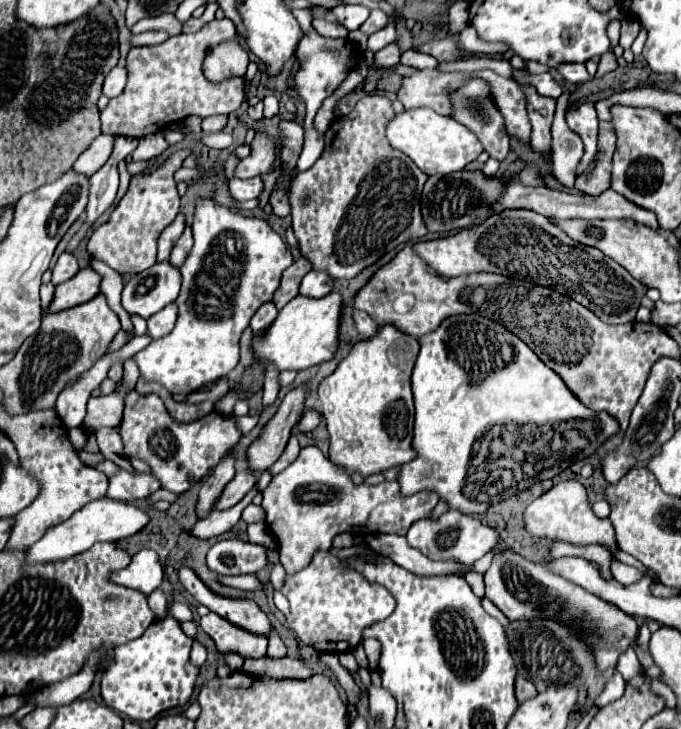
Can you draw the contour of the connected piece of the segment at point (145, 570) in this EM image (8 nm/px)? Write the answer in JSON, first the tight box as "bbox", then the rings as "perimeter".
{"bbox":[110,550,162,594],"perimeter":[[[140,550],[132,556],[132,562],[110,574],[110,580],[120,586],[128,586],[132,590],[140,590],[142,594],[150,594],[162,584],[162,564],[154,550]]]}

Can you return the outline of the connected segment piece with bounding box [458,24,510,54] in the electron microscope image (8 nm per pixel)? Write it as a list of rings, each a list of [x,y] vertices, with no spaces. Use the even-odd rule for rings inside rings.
[[[470,24],[466,30],[460,32],[460,38],[458,38],[458,44],[460,48],[468,54],[504,54],[508,52],[510,46],[502,44],[502,42],[496,42],[496,44],[488,44],[486,40],[482,40],[476,32],[476,28]]]

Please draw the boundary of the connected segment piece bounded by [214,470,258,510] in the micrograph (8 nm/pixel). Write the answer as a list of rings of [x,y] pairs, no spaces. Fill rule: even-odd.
[[[252,470],[238,472],[234,476],[234,480],[224,488],[224,494],[218,498],[214,508],[216,510],[228,510],[228,508],[236,506],[254,488],[256,482],[258,482],[258,474],[256,472],[252,472]]]

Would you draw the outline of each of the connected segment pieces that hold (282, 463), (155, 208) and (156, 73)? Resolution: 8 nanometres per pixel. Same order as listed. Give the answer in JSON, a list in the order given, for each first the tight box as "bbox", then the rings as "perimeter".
[{"bbox":[268,436,300,476],"perimeter":[[[292,436],[290,438],[290,442],[288,442],[288,446],[286,446],[286,450],[282,452],[282,456],[274,462],[274,466],[272,468],[268,468],[268,472],[272,474],[272,476],[276,476],[276,474],[280,474],[296,456],[298,456],[298,452],[300,452],[300,446],[298,446],[298,440],[296,440],[296,436]]]},{"bbox":[88,150,190,274],"perimeter":[[[178,150],[156,170],[148,174],[138,174],[130,180],[130,188],[110,214],[110,220],[98,226],[88,240],[88,252],[92,258],[106,262],[118,274],[138,274],[156,262],[156,240],[160,232],[172,222],[172,214],[178,214],[180,210],[180,196],[176,190],[174,172],[190,154],[190,150]]]},{"bbox":[100,18,244,136],"perimeter":[[[222,18],[222,20],[212,20],[206,24],[200,32],[196,34],[178,34],[168,38],[162,44],[156,46],[138,46],[128,52],[126,58],[126,68],[128,68],[128,84],[124,92],[116,98],[112,98],[106,108],[100,112],[102,118],[102,132],[104,134],[114,134],[114,136],[126,136],[126,134],[136,134],[136,124],[170,124],[170,122],[180,122],[188,116],[206,116],[225,114],[229,115],[244,102],[244,88],[242,88],[242,78],[232,78],[230,82],[222,84],[212,84],[204,78],[202,74],[202,60],[204,54],[208,52],[210,46],[230,40],[236,36],[236,28],[232,20]]]}]

